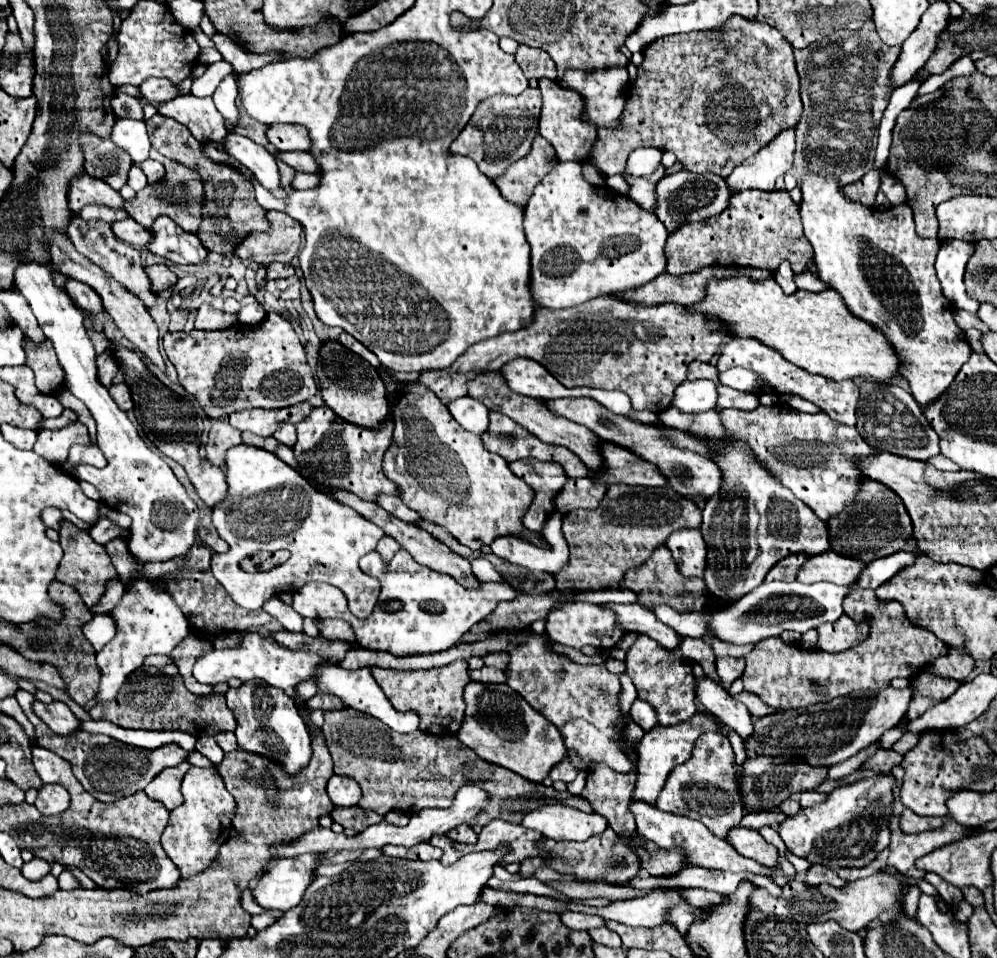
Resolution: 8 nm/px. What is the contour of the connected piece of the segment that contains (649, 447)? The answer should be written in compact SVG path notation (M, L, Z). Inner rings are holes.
M580 397L580 399L550 399L550 401L544 401L544 405L554 415L566 417L566 419L570 419L574 423L580 423L580 425L588 427L590 431L594 431L596 435L600 435L600 439L604 439L604 441L612 441L612 443L616 443L620 447L626 447L626 449L634 451L636 455L640 455L644 459L652 459L652 463L656 463L664 471L664 475L668 475L670 487L674 491L678 491L680 495L684 495L684 497L706 497L708 499L714 493L718 493L720 487L722 487L722 483L724 483L722 469L714 461L704 459L698 453L674 447L664 437L656 435L654 427L642 425L642 423L632 421L628 417L614 415L606 407L598 405L590 397Z

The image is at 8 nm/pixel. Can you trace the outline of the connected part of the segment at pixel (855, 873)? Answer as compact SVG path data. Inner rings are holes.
M899 765L893 767L891 773L896 777L894 801L892 802L894 813L892 813L892 819L890 819L890 823L892 823L892 843L890 843L890 845L888 845L868 867L862 867L862 869L840 869L838 875L840 875L842 879L846 879L846 881L856 881L856 879L870 877L870 875L878 873L878 871L884 869L884 867L894 867L894 869L898 869L898 871L900 871L902 875L906 875L906 877L920 879L920 877L924 877L924 873L922 873L920 869L916 869L916 865L914 865L914 861L916 861L918 857L922 857L922 855L926 855L926 853L930 853L930 851L934 851L934 849L938 849L938 847L942 847L942 845L948 845L948 843L952 843L952 841L960 841L962 837L968 835L968 829L956 827L956 823L952 823L952 819L944 819L944 827L940 827L940 829L936 829L936 831L924 831L924 833L918 833L918 835L908 835L908 833L904 833L904 831L900 829L899 819L905 809L905 806L900 801L900 789L905 771Z

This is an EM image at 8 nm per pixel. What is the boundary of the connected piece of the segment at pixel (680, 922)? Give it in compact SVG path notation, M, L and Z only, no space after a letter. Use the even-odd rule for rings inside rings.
M682 903L680 907L674 907L674 909L672 909L668 921L670 921L670 923L676 923L676 927L680 927L680 933L686 935L686 933L688 933L688 927L692 925L696 913L698 913L696 907L692 907L690 903Z

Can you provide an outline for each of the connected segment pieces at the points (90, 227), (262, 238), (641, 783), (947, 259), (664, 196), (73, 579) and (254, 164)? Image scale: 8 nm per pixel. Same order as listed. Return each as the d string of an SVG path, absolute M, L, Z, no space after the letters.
M74 215L72 223L68 225L68 235L80 255L84 255L94 265L98 265L104 273L108 273L114 281L118 281L128 293L136 295L144 303L146 309L150 309L156 303L156 293L152 291L152 281L148 279L148 275L142 267L140 251L134 249L132 245L116 239L110 223L84 223L78 215Z
M268 211L268 219L272 223L272 231L248 235L248 239L236 247L236 255L242 261L248 259L260 265L274 261L290 263L298 255L302 242L302 225L280 211Z
M694 713L688 721L684 723L678 723L678 725L668 725L668 727L662 727L662 725L656 725L652 727L650 731L644 733L642 741L638 743L638 769L636 769L636 775L638 775L638 781L636 781L636 791L632 793L634 799L644 799L648 803L654 803L660 789L664 787L664 781L666 781L666 775L680 763L684 763L690 755L692 755L692 749L694 749L694 743L696 739L706 733L706 731L714 731L714 733L722 733L720 729L720 721L716 719L716 715L710 715L710 713Z
M942 241L940 253L936 257L936 275L940 279L940 285L944 285L944 295L948 295L948 299L952 299L958 309L966 309L978 317L980 303L970 299L964 291L964 271L968 259L972 257L972 251L974 245L968 241Z
M678 171L672 175L666 175L660 179L654 187L656 193L656 217L664 223L668 235L678 231L684 223L694 221L706 221L714 215L720 215L724 207L728 207L728 187L724 187L724 179L714 173L690 173L690 171Z
M62 521L60 523L60 547L64 549L64 557L58 565L58 571L56 571L56 579L60 583L66 583L66 585L72 585L82 601L86 603L86 607L94 607L98 605L98 601L102 599L104 591L106 591L106 583L112 581L116 577L116 569L106 553L106 547L104 545L98 545L90 535L88 531L76 527L74 523L70 521Z
M228 133L224 139L224 147L228 155L238 159L244 167L248 167L258 183L268 191L280 191L280 171L274 161L274 157L262 147L250 141L248 137L242 137L238 133Z

